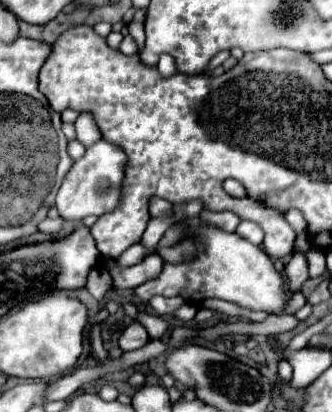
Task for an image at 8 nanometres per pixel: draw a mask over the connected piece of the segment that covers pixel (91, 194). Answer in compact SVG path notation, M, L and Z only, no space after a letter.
M101 138L93 146L89 146L85 150L85 156L71 166L57 192L55 206L61 218L83 220L87 216L103 216L107 212L113 212L121 200L121 182L123 182L125 164L127 164L127 156L117 144L111 144L105 138Z

